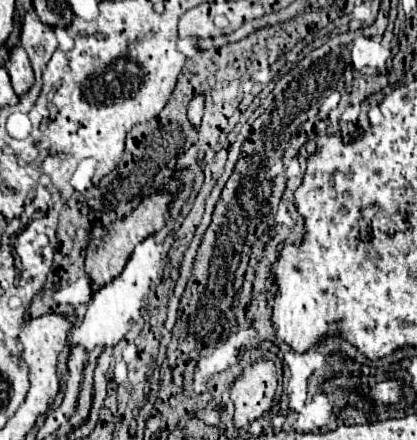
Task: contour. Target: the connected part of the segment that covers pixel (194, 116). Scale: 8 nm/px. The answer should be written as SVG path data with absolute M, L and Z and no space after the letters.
M195 94L193 100L187 104L187 118L189 118L189 122L191 122L193 128L197 128L201 124L203 106L205 106L205 96L203 94Z

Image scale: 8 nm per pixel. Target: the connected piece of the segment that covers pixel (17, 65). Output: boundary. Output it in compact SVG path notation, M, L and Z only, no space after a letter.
M17 46L13 52L11 52L11 58L7 62L7 72L11 76L11 82L13 82L13 88L15 88L15 94L17 96L23 96L25 92L29 92L29 88L35 84L35 78L33 78L33 68L29 64L29 58L27 58L27 52Z

